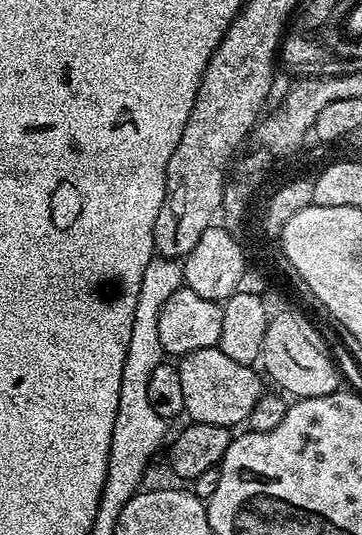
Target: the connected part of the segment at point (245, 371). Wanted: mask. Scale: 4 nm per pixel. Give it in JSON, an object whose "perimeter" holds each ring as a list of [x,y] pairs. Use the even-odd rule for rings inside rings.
{"perimeter":[[[205,347],[204,350],[179,357],[176,367],[183,389],[185,415],[193,423],[224,425],[229,428],[241,425],[264,392],[261,375],[251,365],[233,362],[218,347]]]}

